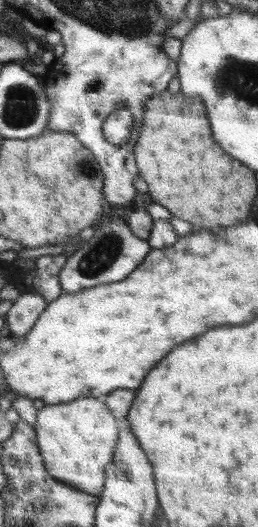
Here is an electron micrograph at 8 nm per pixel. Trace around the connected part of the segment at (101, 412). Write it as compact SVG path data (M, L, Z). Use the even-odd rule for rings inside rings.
M79 397L68 403L45 405L37 412L33 428L47 472L62 483L99 497L106 486L106 471L118 450L114 417L106 402L96 397Z

